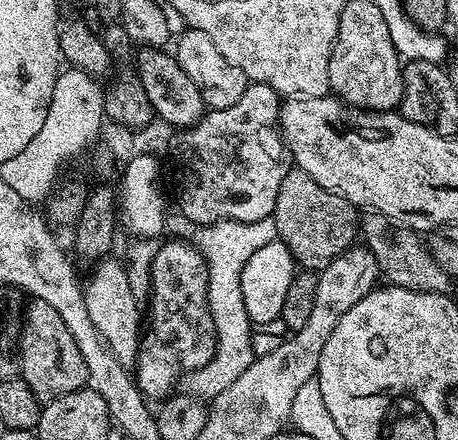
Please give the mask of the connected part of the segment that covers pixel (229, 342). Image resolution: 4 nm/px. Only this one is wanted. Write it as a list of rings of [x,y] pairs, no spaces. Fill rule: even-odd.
[[[274,218],[258,219],[252,223],[222,219],[216,223],[196,226],[194,231],[193,243],[207,263],[208,308],[216,329],[216,349],[214,357],[207,365],[183,375],[181,387],[186,394],[194,395],[200,401],[211,401],[222,390],[228,389],[256,359],[257,349],[251,344],[253,324],[246,312],[241,291],[242,269],[257,249],[269,245],[277,236]]]

